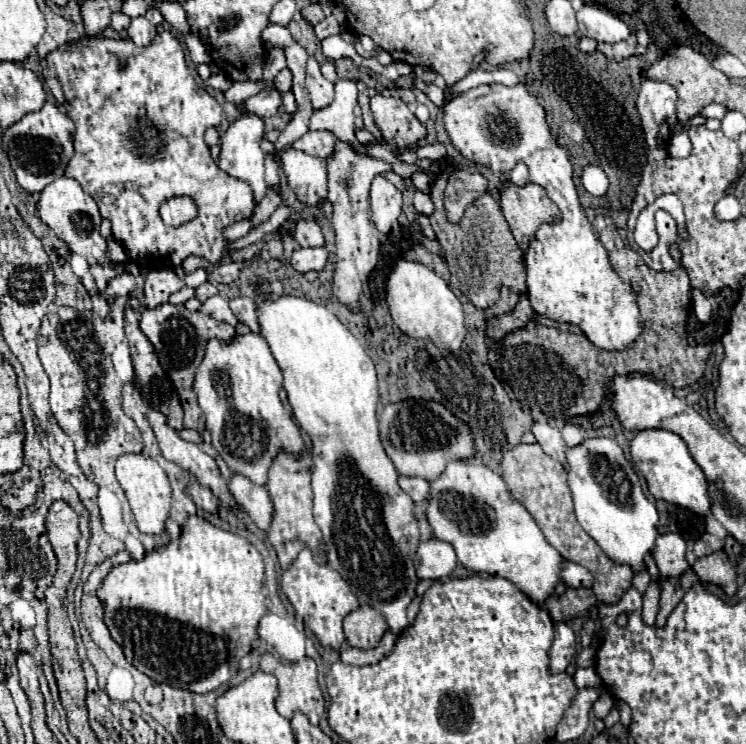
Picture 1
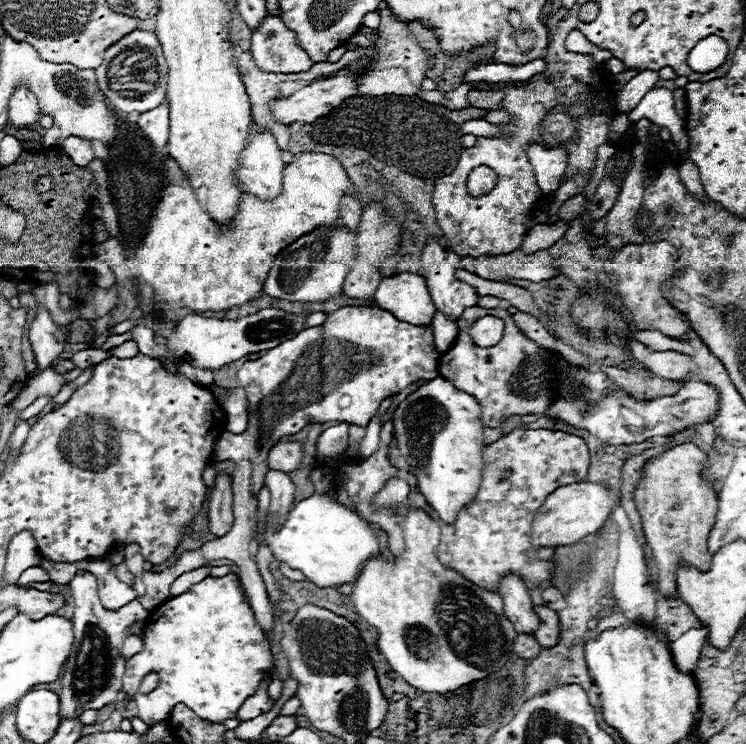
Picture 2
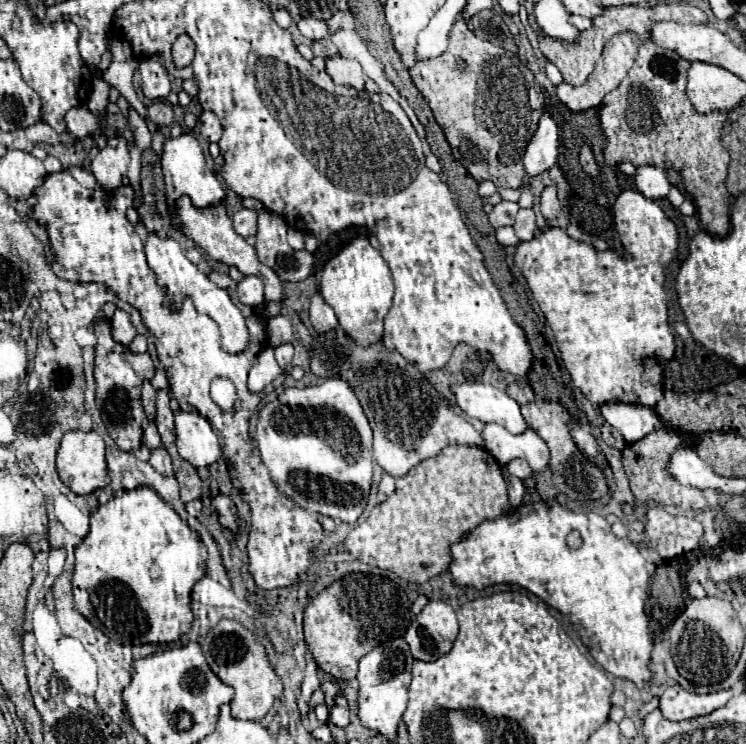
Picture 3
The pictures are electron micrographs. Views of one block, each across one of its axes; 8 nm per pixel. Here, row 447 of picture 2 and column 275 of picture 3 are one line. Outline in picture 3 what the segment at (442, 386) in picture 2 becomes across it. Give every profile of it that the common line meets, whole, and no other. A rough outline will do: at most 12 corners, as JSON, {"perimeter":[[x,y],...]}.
{"perimeter":[[346,378],[286,388],[254,440],[298,506],[350,524],[372,428]]}

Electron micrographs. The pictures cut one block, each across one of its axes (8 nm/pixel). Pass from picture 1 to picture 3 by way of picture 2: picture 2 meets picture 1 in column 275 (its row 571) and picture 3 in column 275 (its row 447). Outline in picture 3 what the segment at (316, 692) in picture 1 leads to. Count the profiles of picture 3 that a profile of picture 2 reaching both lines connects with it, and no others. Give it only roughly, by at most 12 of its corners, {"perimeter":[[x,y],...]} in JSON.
{"perimeter":[[236,620],[206,634],[202,654],[234,688],[232,716],[262,720],[282,682]]}

